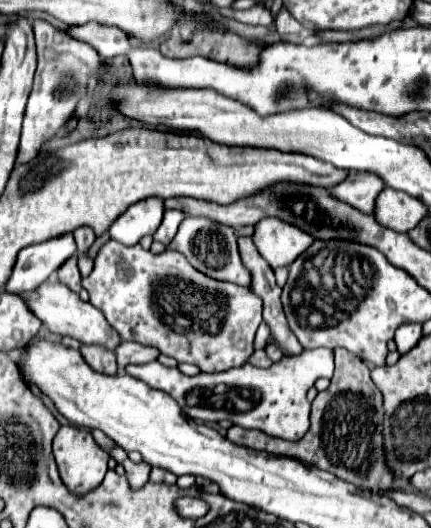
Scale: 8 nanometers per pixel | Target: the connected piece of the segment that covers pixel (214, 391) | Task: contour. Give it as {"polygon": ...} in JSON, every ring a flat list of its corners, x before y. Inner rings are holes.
{"polygon":[[316,348,316,350,306,350,300,356,282,356,278,362,274,362,268,370,256,368,252,364,242,364,240,368,230,368,224,372,212,372,212,374,198,374,198,376,186,376,178,368,166,368,160,362,148,362,140,366,128,366,126,372,142,382,146,382,150,388,164,390,172,394,172,398,180,404,180,408,192,418,192,420,202,420,202,422,218,422,218,420,230,420,236,426,242,428,258,428,266,430,266,434,284,438,284,440,300,440,308,428,310,428,310,402,306,400,306,392,318,378,330,378,334,372,334,354,330,348]]}

